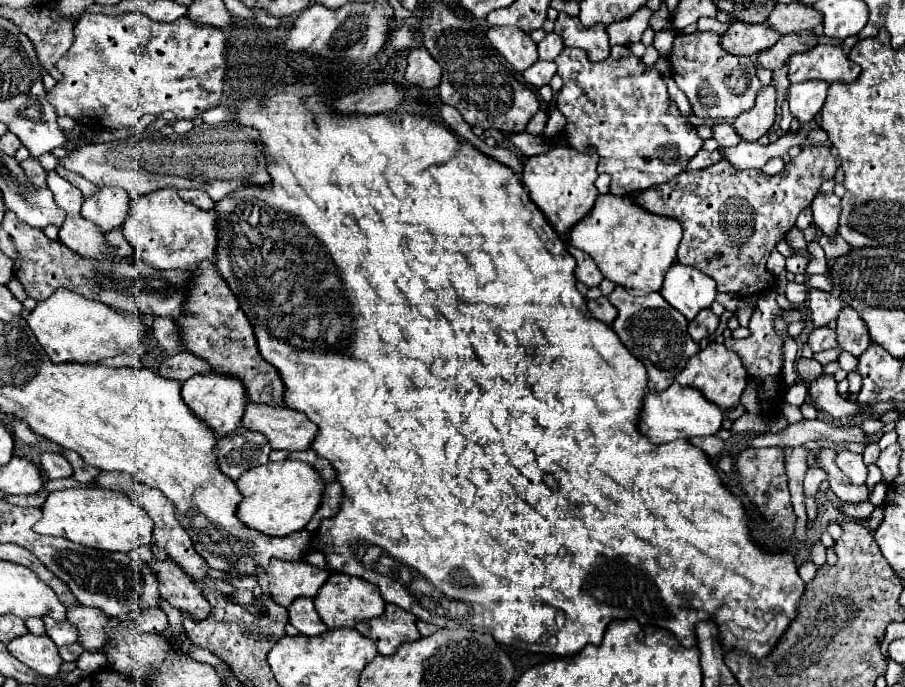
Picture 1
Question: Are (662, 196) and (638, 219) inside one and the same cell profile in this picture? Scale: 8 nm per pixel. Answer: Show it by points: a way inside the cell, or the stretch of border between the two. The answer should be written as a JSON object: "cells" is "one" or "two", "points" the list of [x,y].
{"cells":"two","points":[[628,195],[644,210],[658,216],[675,218],[680,223],[683,236],[677,251],[677,261]]}

